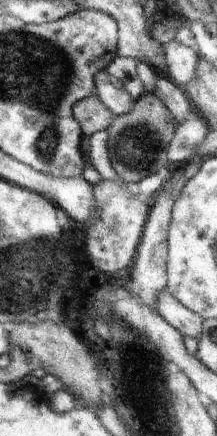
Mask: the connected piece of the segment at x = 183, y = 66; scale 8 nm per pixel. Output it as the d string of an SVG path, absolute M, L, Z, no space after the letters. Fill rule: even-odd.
M174 40L170 41L164 49L164 59L168 67L166 76L184 89L192 79L196 79L196 69L200 63L196 48L186 47L180 41Z

